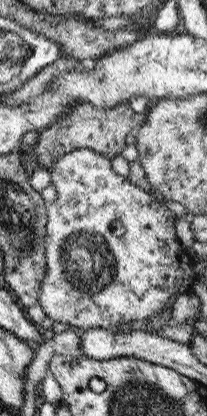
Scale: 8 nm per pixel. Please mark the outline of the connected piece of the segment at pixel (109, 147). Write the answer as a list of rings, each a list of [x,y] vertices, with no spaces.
[[[76,102],[65,114],[62,114],[54,123],[39,129],[38,141],[31,145],[32,153],[37,165],[46,167],[46,170],[61,156],[74,149],[87,147],[104,157],[119,155],[125,145],[124,137],[134,132],[146,119],[142,114],[135,113],[128,102],[118,103],[115,106],[99,108],[91,103]]]

